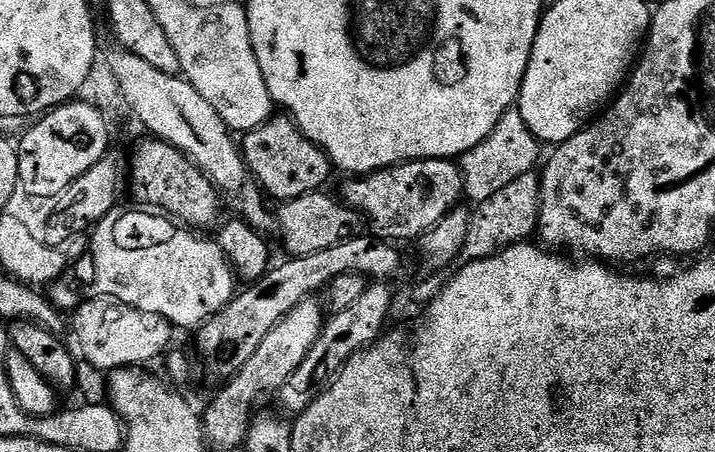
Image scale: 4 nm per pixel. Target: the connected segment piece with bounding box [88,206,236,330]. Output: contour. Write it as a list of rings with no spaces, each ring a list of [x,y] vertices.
[[[117,206],[112,208],[106,218],[97,223],[91,231],[90,248],[88,254],[94,260],[96,276],[92,286],[99,295],[120,301],[143,313],[164,317],[169,323],[180,328],[197,329],[210,317],[225,308],[236,294],[234,282],[236,275],[225,258],[225,252],[215,239],[204,238],[202,234],[192,230],[179,229],[169,241],[148,251],[132,251],[120,245],[120,232],[126,230],[128,208]]]

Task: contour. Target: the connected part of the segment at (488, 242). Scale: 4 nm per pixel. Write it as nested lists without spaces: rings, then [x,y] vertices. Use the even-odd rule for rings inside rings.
[[[535,171],[522,174],[494,195],[475,205],[470,214],[471,222],[466,242],[460,252],[459,261],[465,265],[470,261],[493,256],[512,244],[523,243],[539,227],[541,206],[540,177]]]

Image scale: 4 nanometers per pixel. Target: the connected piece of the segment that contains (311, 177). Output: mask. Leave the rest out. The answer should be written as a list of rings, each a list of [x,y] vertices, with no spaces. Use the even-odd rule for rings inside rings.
[[[287,114],[273,115],[261,128],[243,133],[242,151],[244,161],[248,163],[248,169],[252,171],[257,184],[276,202],[319,192],[334,173],[332,161],[317,144],[302,135],[300,128]]]

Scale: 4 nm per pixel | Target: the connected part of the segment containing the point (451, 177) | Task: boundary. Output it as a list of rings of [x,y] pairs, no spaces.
[[[455,159],[451,160],[407,160],[393,168],[367,172],[364,176],[352,176],[338,191],[344,205],[360,213],[379,240],[401,242],[419,241],[448,212],[453,212],[465,195],[463,172]]]

